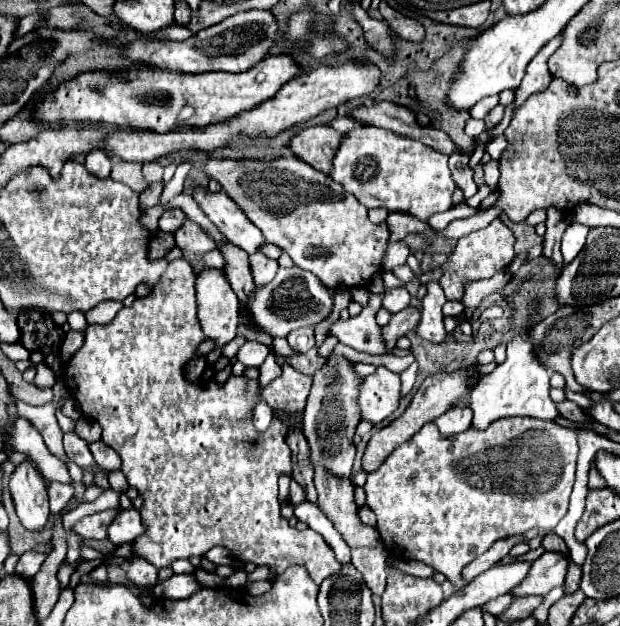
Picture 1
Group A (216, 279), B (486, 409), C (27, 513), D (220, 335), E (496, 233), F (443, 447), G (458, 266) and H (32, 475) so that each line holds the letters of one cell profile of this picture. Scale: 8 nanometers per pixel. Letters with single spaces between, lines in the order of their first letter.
A D
B
C H
E G
F

